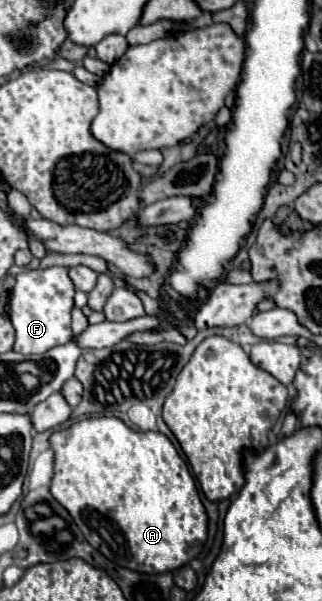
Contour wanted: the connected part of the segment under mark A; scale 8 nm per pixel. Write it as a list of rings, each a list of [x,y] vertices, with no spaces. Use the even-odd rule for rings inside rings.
[[[92,417],[50,435],[54,451],[52,497],[70,513],[86,541],[106,559],[140,573],[176,571],[194,559],[206,541],[208,517],[188,465],[160,431],[134,431],[118,417]]]

